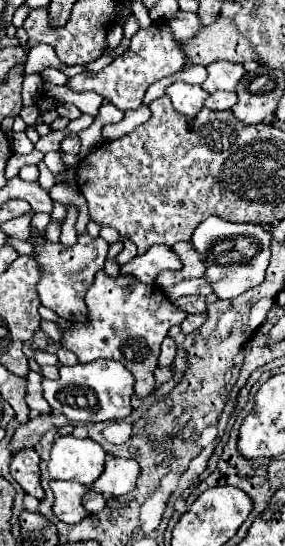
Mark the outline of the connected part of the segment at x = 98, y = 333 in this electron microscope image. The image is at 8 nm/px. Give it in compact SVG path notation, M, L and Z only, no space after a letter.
M99 269L91 289L87 291L89 321L71 323L71 329L63 329L63 347L73 351L79 363L95 359L113 359L123 363L135 377L135 393L145 397L157 387L153 371L159 359L159 347L173 325L179 325L187 313L173 305L159 285L145 285L131 275L111 277L105 269Z

